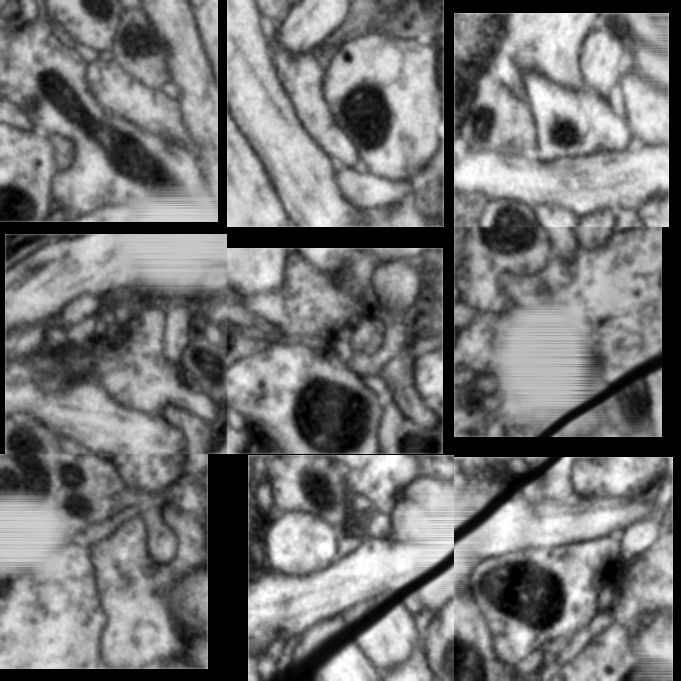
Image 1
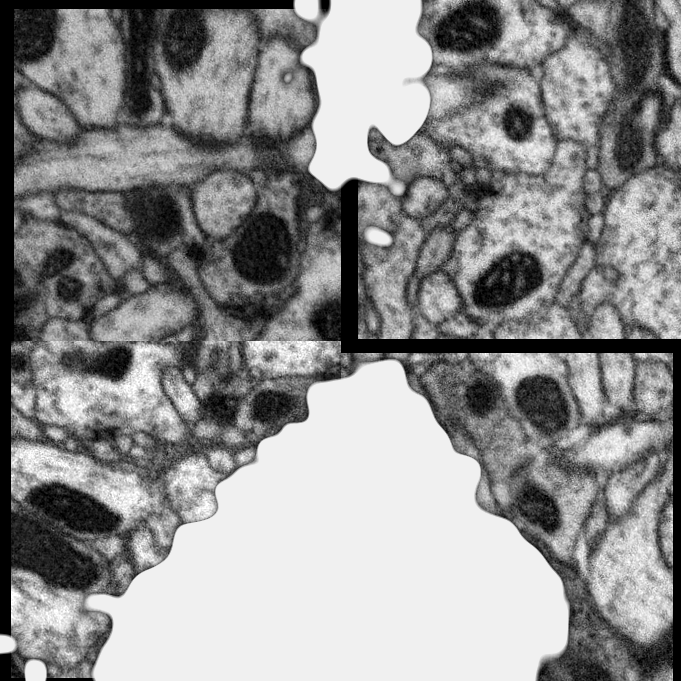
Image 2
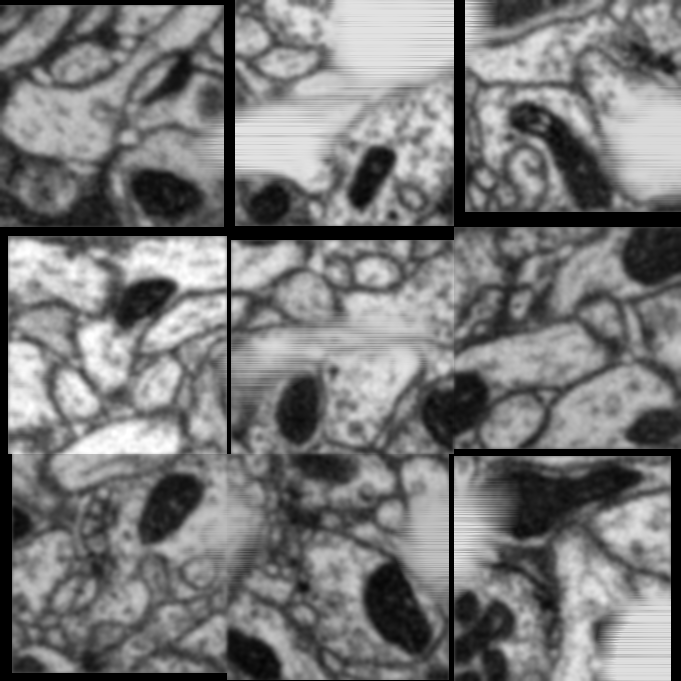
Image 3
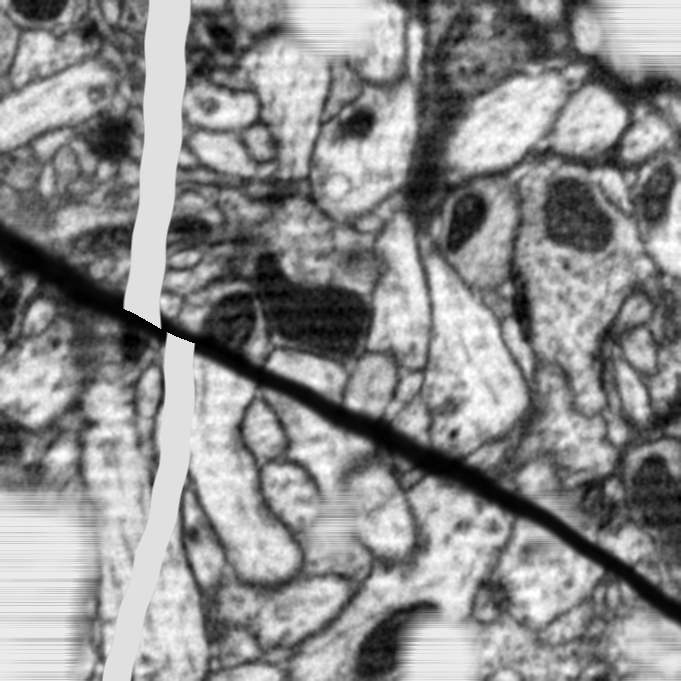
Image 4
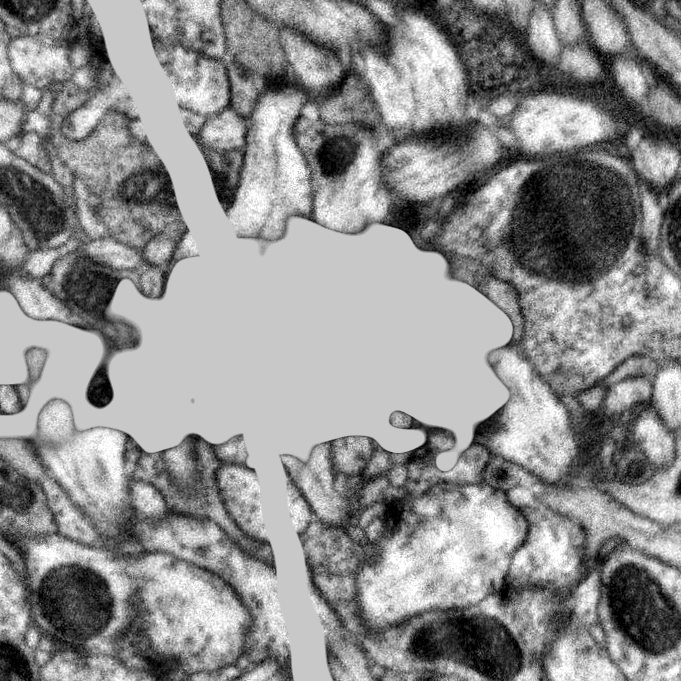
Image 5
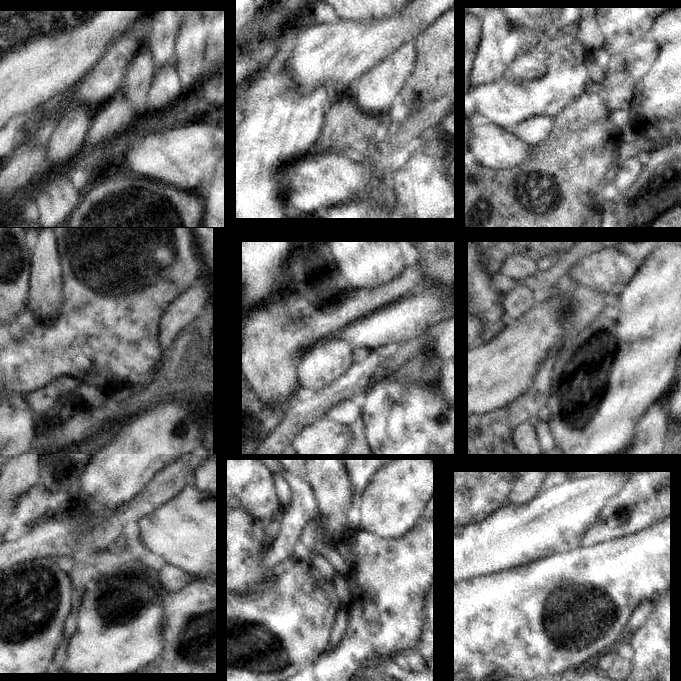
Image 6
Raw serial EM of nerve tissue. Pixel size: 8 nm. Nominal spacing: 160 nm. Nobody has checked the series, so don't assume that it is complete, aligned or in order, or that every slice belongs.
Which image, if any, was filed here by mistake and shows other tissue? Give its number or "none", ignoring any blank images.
none

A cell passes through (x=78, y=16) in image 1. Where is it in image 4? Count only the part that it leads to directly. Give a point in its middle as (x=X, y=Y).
(x=40, y=55)

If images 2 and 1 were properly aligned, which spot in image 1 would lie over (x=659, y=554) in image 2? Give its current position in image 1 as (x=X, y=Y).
(x=579, y=65)

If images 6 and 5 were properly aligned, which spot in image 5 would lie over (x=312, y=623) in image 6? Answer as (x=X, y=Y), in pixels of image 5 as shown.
(x=370, y=611)

